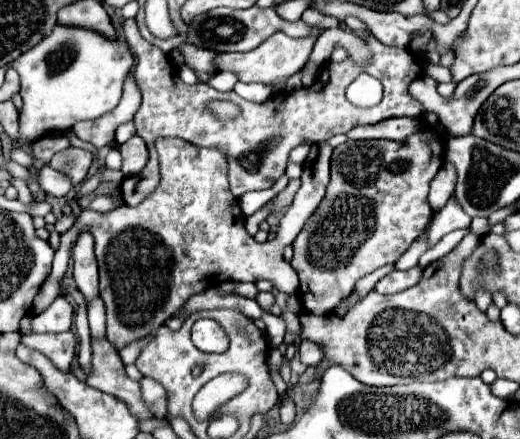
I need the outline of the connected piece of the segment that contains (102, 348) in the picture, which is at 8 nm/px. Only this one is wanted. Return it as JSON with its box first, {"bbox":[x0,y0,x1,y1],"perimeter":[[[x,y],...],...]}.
{"bbox":[86,341,156,421],"perimeter":[[[92,341],[92,375],[86,379],[86,383],[94,389],[100,389],[108,395],[114,395],[120,399],[132,415],[136,415],[138,421],[154,421],[156,415],[150,411],[150,407],[142,399],[140,385],[126,377],[124,365],[116,353],[116,349],[106,341]]]}

